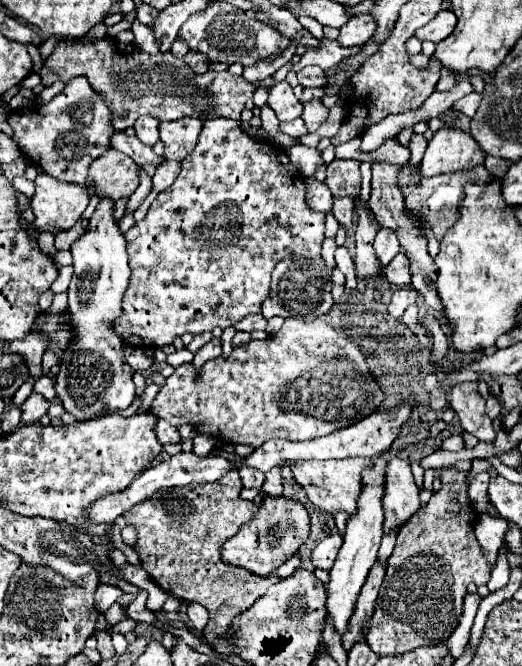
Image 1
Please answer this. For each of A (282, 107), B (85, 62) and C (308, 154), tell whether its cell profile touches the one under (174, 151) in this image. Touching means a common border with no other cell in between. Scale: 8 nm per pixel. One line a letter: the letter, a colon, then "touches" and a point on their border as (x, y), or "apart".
A: apart
B: touches (182, 117)
C: apart

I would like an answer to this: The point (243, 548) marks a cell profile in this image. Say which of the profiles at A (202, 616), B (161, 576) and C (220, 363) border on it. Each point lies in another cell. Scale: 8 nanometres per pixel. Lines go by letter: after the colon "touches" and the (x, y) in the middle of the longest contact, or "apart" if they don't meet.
A: apart
B: touches (234, 535)
C: apart

